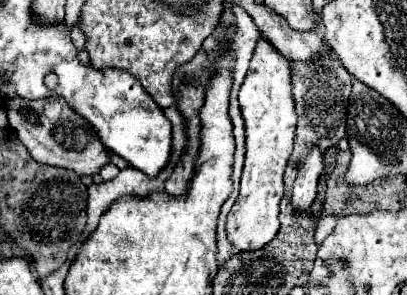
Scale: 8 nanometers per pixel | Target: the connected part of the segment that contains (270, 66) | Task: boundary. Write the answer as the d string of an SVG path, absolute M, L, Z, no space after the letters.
M265 38L259 40L249 72L239 88L239 104L245 118L247 154L241 176L241 192L227 216L227 240L235 252L259 250L279 232L279 200L283 196L283 172L293 150L295 106L291 96L291 62L285 60Z

